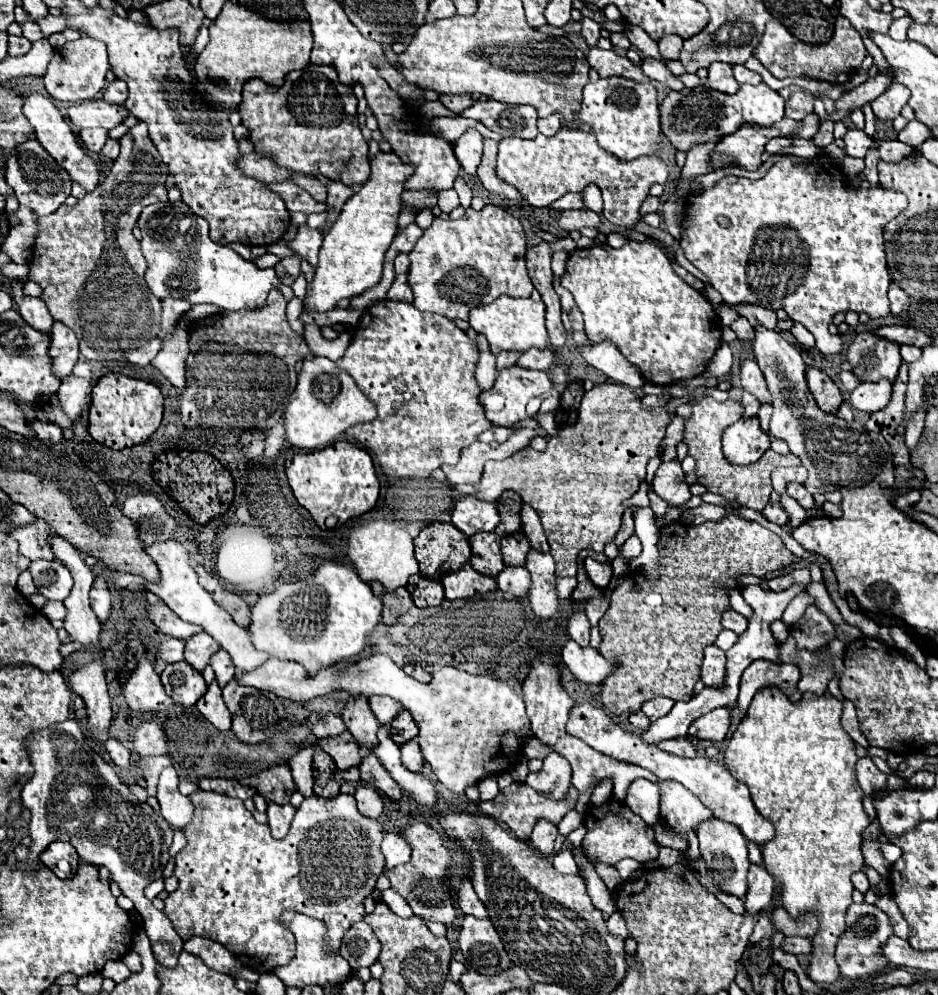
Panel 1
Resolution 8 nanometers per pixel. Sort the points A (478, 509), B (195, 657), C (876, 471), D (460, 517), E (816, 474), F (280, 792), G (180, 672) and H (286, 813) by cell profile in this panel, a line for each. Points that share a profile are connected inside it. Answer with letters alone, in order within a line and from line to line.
A D
B
C E
F
G
H

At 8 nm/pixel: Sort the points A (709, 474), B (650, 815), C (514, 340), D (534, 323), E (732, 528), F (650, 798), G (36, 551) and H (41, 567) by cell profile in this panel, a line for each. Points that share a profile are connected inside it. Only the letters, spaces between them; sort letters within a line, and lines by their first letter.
A
B F
C D
E
G
H

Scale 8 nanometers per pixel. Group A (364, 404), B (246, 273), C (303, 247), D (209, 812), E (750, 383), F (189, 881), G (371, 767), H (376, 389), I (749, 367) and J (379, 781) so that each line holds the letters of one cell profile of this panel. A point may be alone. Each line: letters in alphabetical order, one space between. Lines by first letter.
A
B
C
D F
E I
G J
H

